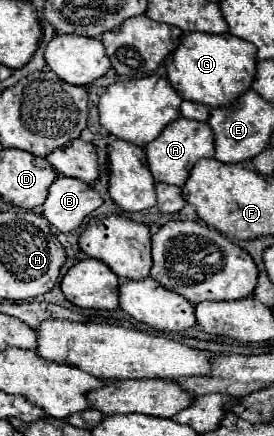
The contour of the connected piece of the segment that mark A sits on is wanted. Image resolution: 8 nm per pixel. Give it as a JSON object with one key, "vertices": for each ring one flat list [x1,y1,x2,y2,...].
{"vertices":[[180,116,176,122,170,122,156,140,152,140,146,146,146,158,148,158,148,168,152,176,156,178,156,182,182,186,192,166,200,158,214,158,214,134,206,122]]}

